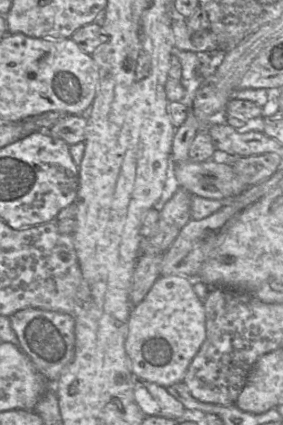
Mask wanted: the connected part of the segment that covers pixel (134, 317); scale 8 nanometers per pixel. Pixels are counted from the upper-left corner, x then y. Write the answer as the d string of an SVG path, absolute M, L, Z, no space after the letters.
M182 275L160 276L145 298L133 306L125 350L137 379L164 388L183 381L206 336L204 304L193 288L192 279Z

